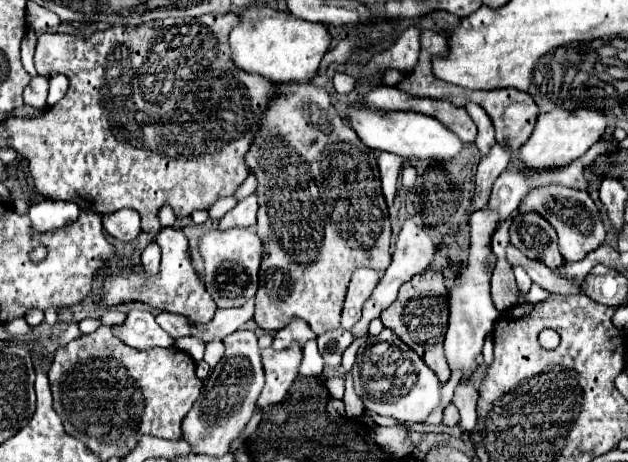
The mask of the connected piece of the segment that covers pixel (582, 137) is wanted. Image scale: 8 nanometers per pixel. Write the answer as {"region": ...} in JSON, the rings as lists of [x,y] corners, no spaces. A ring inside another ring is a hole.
{"region":[[[553,109],[549,113],[539,113],[533,135],[521,145],[519,161],[535,171],[563,167],[579,157],[583,157],[589,147],[601,139],[607,129],[607,121],[599,111],[593,109]]]}

